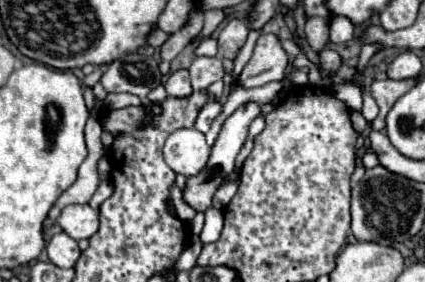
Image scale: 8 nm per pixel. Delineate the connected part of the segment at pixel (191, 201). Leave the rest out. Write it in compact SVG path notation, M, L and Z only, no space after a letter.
M247 103L247 105L239 107L239 109L225 121L225 125L223 125L223 129L221 129L221 133L219 133L215 145L211 147L211 155L209 155L207 165L205 165L197 175L193 175L193 177L189 177L189 179L185 181L183 201L185 201L189 207L193 207L195 211L205 211L205 209L211 207L211 199L213 199L215 191L225 183L227 175L235 169L235 159L237 159L239 149L243 147L243 143L245 143L245 139L247 139L249 125L251 125L251 121L253 121L259 113L261 113L261 107L259 107L257 103Z

